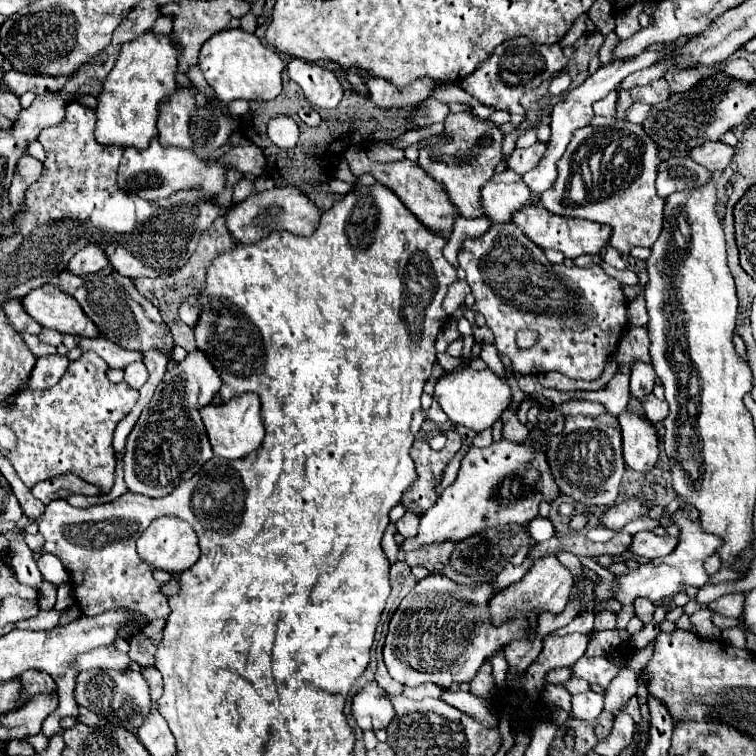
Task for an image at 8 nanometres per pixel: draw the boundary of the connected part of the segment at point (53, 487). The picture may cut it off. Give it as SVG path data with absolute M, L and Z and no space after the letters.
M60 474L56 478L50 478L46 482L38 482L32 488L32 494L42 500L44 504L58 500L58 498L66 498L68 494L86 494L86 496L100 496L100 488L94 484L84 482L82 478L74 476L74 474Z

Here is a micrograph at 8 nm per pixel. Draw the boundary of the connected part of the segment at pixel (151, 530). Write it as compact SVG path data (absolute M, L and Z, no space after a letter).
M156 518L156 520L152 520L152 524L138 538L136 548L138 548L140 558L144 562L148 562L152 568L174 572L174 574L180 574L186 568L194 566L194 562L200 556L198 540L196 540L196 534L194 534L192 526L186 524L186 522L178 522L178 518L176 520L174 518Z

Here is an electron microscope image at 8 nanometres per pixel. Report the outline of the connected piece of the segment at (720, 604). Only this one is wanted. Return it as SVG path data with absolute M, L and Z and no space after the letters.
M726 594L720 596L718 600L710 602L708 608L720 612L722 616L730 616L730 618L740 618L742 610L744 610L744 594Z

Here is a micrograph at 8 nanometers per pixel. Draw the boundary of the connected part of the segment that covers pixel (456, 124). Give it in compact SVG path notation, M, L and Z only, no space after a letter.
M472 112L448 114L444 120L444 142L434 144L430 140L422 140L424 144L418 150L418 166L438 184L444 184L444 192L450 202L458 210L458 214L466 218L482 216L480 208L480 188L492 178L494 168L502 158L502 142L504 132L492 120L480 120Z

